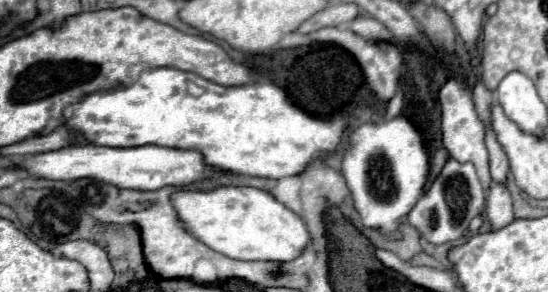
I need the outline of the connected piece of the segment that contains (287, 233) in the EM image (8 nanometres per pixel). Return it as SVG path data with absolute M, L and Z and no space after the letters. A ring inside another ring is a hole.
M222 186L212 192L178 190L172 196L172 204L192 236L234 260L288 262L298 258L310 244L310 232L304 220L272 194L258 188Z

